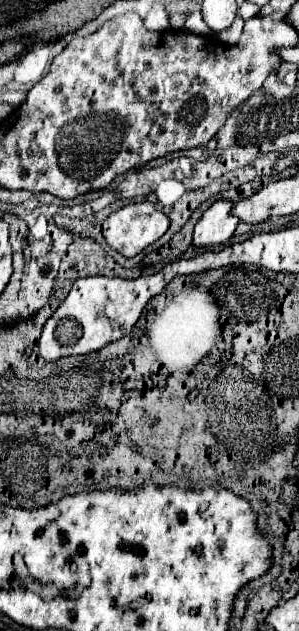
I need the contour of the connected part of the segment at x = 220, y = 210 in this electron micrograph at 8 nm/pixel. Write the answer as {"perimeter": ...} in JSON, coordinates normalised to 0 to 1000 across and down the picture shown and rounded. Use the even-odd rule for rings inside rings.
{"perimeter":[[[726,317],[706,323],[706,330],[692,330],[672,342],[672,349],[652,355],[652,368],[645,368],[645,390],[726,390],[726,387],[753,387],[786,361],[793,361],[799,349],[773,339],[773,320],[759,317]]]}

